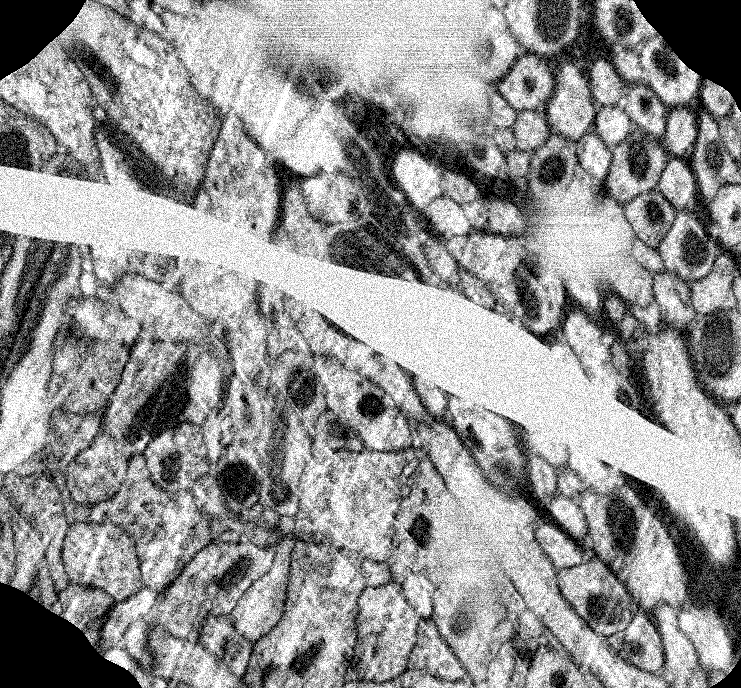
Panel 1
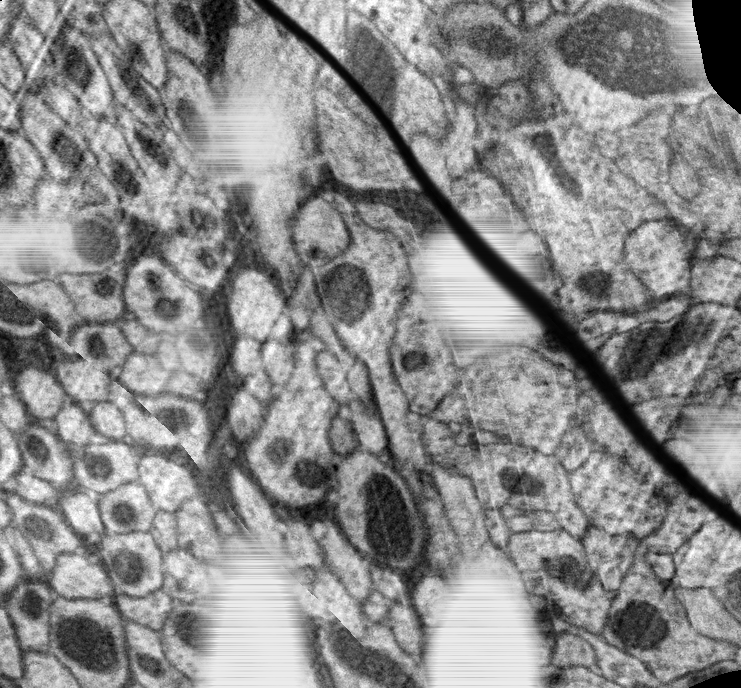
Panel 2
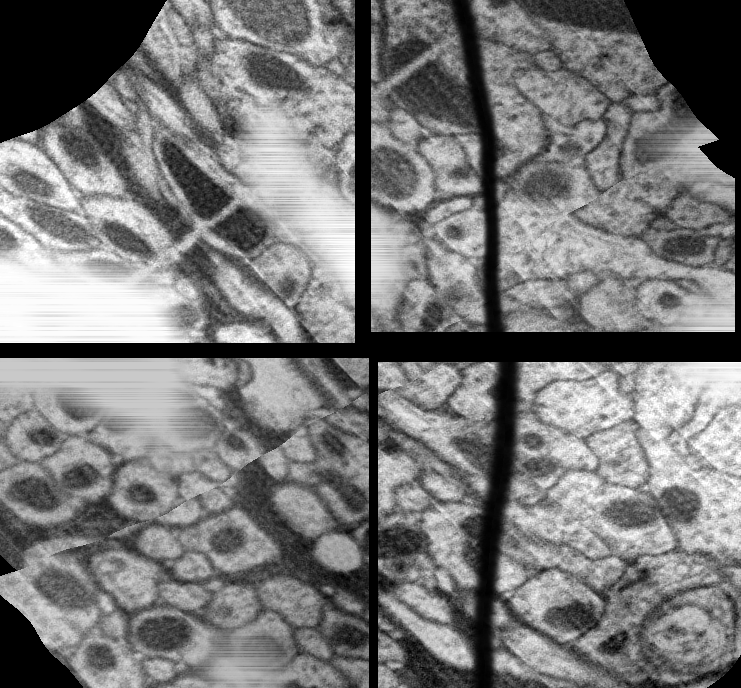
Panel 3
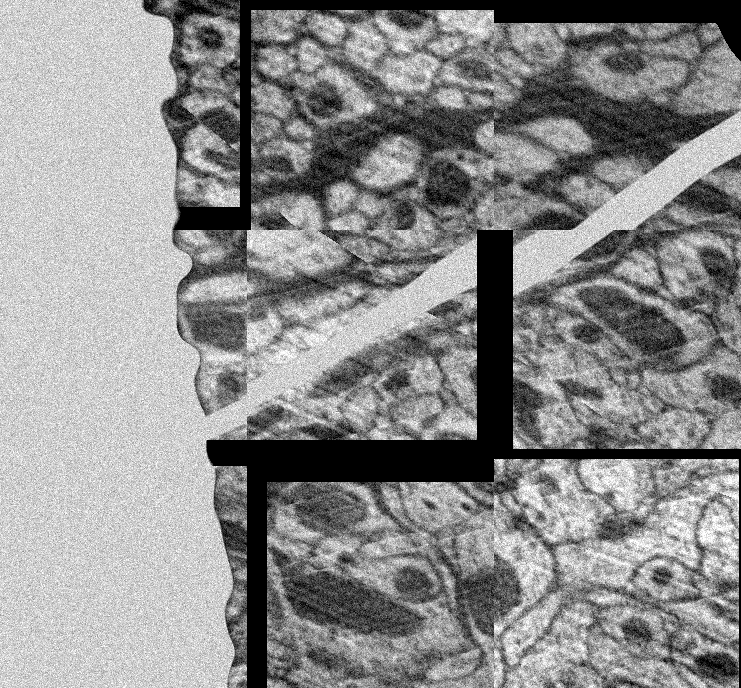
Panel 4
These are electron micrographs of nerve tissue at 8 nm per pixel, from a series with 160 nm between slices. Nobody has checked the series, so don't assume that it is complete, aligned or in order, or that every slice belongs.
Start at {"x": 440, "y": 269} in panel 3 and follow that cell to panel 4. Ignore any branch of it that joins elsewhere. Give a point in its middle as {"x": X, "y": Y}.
{"x": 413, "y": 414}

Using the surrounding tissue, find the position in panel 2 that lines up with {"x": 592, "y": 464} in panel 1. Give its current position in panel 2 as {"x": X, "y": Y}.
{"x": 333, "y": 594}

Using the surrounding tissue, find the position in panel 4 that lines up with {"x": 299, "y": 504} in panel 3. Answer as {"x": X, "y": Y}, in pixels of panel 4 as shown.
{"x": 361, "y": 169}

